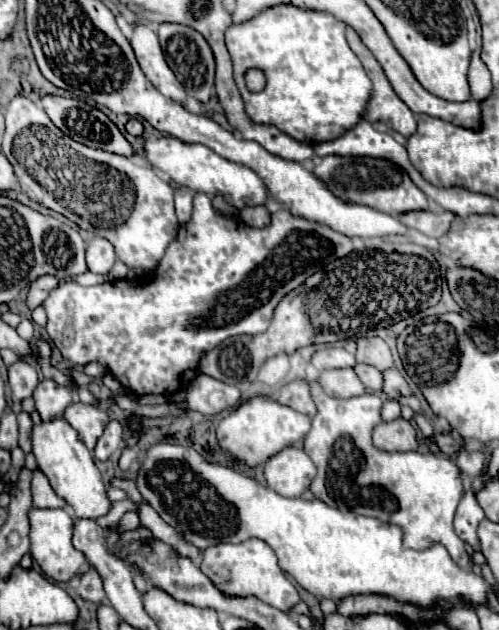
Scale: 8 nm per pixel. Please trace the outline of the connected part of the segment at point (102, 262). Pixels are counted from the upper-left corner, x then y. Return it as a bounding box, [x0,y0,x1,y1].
[87,237,115,273]

